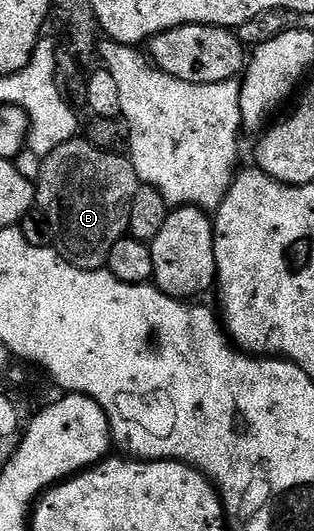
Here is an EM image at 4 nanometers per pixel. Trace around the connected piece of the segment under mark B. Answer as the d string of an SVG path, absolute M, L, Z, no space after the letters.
M81 137L59 145L52 153L40 160L41 176L35 179L35 203L45 210L49 227L57 238L56 246L68 263L74 263L82 271L100 271L108 264L111 249L129 230L129 214L132 199L136 195L139 180L133 163L125 155L107 153Z

